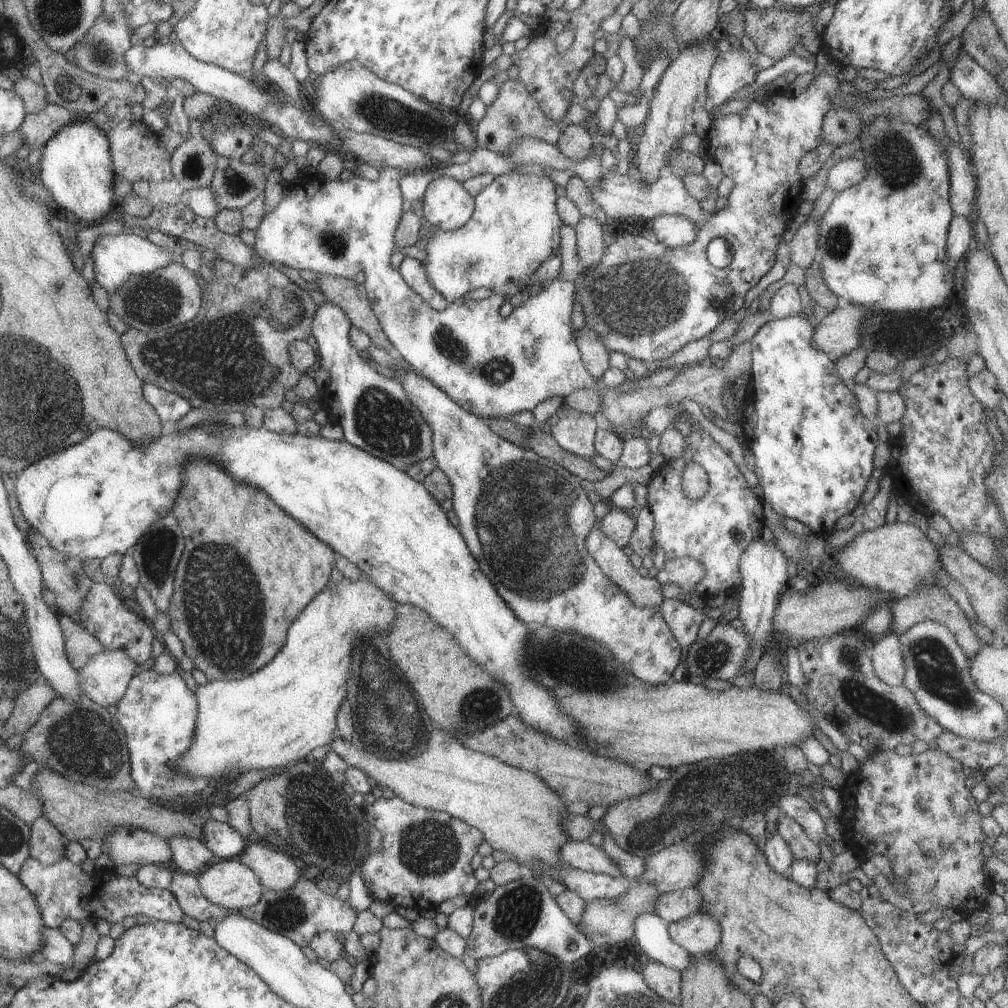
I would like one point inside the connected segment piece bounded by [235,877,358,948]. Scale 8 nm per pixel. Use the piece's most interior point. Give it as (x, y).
(302, 912)

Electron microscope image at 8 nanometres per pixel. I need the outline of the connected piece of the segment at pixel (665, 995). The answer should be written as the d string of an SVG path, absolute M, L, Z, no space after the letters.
M651 960L646 964L646 968L644 968L642 974L646 984L648 984L660 998L670 1002L670 1004L681 1006L682 973Z

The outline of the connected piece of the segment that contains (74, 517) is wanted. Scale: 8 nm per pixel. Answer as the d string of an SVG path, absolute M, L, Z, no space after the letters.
M198 424L195 427L180 432L176 430L172 432L172 434L162 434L162 436L158 436L158 440L154 438L154 440L148 440L148 442L144 442L144 444L134 444L134 442L126 440L126 436L120 434L120 432L116 432L116 430L100 428L100 430L92 432L90 436L86 436L80 444L74 444L74 446L62 450L62 452L50 454L50 456L42 458L42 460L38 460L38 462L34 462L34 464L22 470L15 480L15 493L17 494L20 510L22 510L26 521L30 524L32 529L36 530L36 532L40 532L55 550L66 554L66 556L80 558L82 561L88 561L92 558L103 560L110 554L124 555L127 552L131 552L136 542L146 534L146 530L148 530L154 522L158 522L162 516L166 516L168 512L171 512L171 509L176 503L178 492L180 492L182 486L184 486L184 484L182 484L182 482L184 482L184 466L186 466L186 462L188 462L190 456L192 456L192 458L212 460L216 466L224 468L224 470L232 476L232 480L238 480L238 484L246 484L246 486L252 486L252 488L256 488L256 490L266 492L266 494L270 496L270 500L274 500L286 514L290 514L290 516L292 516L294 520L298 520L306 530L310 530L316 538L320 538L324 544L328 544L328 547L332 548L332 551L338 556L345 557L350 563L362 570L364 575L370 576L370 580L372 580L386 596L390 596L396 603L406 604L406 602L410 602L410 604L414 604L414 606L426 610L438 624L442 624L448 632L452 632L452 634L456 636L456 640L460 642L460 646L462 646L464 650L468 650L468 656L470 656L470 658L474 658L474 660L476 660L478 664L482 664L490 674L496 674L496 676L500 678L500 682L508 688L514 706L518 706L516 712L520 710L520 714L518 714L520 720L524 720L526 724L530 724L532 728L538 728L538 730L542 730L542 732L548 730L548 734L552 734L552 736L558 738L558 740L576 740L576 742L578 742L578 734L576 734L576 730L574 730L574 722L558 710L558 706L556 706L554 698L550 696L550 692L546 692L542 686L538 686L536 682L532 682L530 678L526 678L526 674L524 674L524 670L522 670L522 666L524 666L524 654L522 654L522 652L526 650L526 638L530 636L530 632L526 630L524 622L520 622L520 620L514 616L514 612L510 610L510 606L506 606L504 600L500 600L500 596L498 596L498 592L494 590L494 586L490 584L490 580L488 580L486 576L482 576L482 572L480 572L480 568L478 568L478 562L472 558L472 552L468 549L459 528L453 526L440 504L427 493L423 482L409 478L405 471L400 471L392 464L371 456L368 452L362 451L360 448L349 444L345 439L342 441L332 441L322 438L320 435L306 437L299 433L278 434L278 432L267 430L264 426L262 426L262 428L252 428L252 426L249 425L242 426L242 428L228 425L224 426L222 430L218 430L218 432L212 432L210 428Z

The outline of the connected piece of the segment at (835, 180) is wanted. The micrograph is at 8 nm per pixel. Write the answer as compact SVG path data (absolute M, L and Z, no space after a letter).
M843 159L838 164L829 165L826 188L832 188L839 193L842 190L855 186L866 176L868 166L862 160Z

